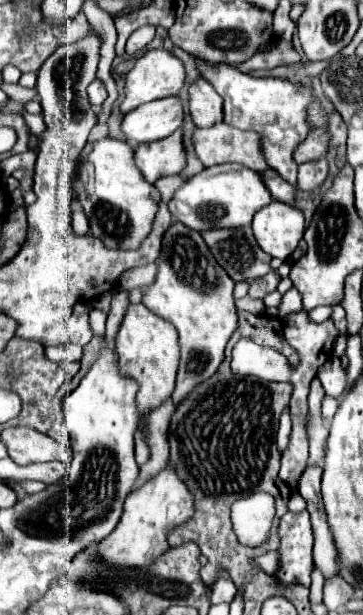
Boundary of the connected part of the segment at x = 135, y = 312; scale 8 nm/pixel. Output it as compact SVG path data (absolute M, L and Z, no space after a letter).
M130 304L126 318L120 326L120 332L116 336L116 352L118 352L118 370L122 372L122 376L136 380L140 386L136 394L136 410L140 416L140 426L136 430L134 442L136 442L136 462L138 466L142 466L150 458L150 448L146 446L146 434L144 434L144 416L146 412L162 406L162 402L170 398L174 392L174 382L180 362L178 332L170 322L152 314L144 304Z

